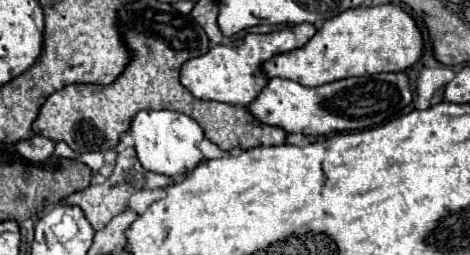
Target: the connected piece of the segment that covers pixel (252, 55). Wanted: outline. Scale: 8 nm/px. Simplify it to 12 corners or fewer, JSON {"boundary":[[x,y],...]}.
{"boundary":[[313,24],[245,34],[181,66],[195,98],[249,106],[263,62],[315,36]]}

